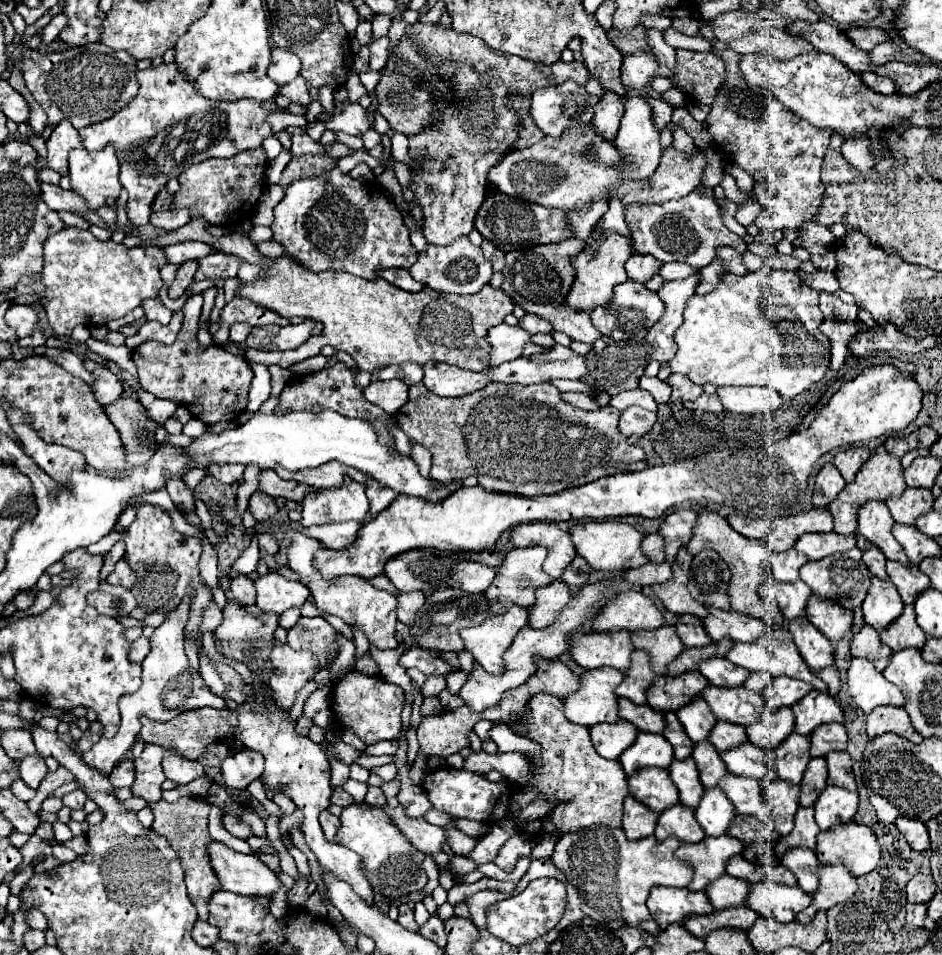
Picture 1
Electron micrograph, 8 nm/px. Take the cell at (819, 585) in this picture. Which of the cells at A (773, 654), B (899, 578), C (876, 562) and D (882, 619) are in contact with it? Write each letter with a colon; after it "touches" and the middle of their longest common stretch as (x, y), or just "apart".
A: apart
B: apart
C: touches (863, 560)
D: touches (867, 591)

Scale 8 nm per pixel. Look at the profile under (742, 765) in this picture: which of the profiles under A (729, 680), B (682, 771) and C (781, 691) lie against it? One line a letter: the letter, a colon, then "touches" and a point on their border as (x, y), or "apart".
A: apart
B: apart
C: apart

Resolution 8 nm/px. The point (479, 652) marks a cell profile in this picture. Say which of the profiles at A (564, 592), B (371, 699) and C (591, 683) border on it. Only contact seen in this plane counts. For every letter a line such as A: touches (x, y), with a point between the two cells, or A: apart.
A: touches (529, 617)
B: apart
C: apart

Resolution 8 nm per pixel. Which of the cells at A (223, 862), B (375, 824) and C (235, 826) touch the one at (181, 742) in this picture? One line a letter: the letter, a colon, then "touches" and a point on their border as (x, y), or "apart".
A: apart
B: touches (362, 866)
C: apart

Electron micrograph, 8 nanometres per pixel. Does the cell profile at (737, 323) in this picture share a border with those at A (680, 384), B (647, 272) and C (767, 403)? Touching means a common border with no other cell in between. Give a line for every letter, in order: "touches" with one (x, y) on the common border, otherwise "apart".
A: touches (688, 378)
B: apart
C: touches (754, 385)

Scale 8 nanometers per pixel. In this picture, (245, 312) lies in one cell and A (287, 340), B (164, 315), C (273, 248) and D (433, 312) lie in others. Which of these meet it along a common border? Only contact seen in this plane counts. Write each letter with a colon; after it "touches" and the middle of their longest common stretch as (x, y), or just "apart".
A: touches (271, 324)
B: apart
C: apart
D: touches (263, 306)

